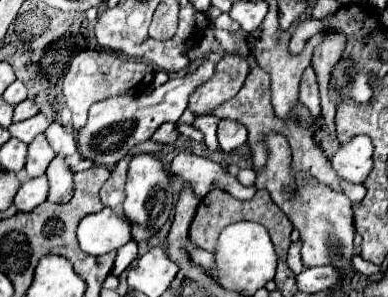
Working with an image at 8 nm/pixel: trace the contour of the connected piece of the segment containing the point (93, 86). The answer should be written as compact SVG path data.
M84 50L76 54L64 76L64 90L62 90L66 104L72 110L72 126L76 130L84 128L88 108L94 102L106 100L110 96L122 96L122 94L132 96L138 92L136 88L142 88L142 94L144 94L150 90L152 80L154 80L154 68L150 64L146 66L144 62L124 62L124 60L118 60L118 56L104 50Z

